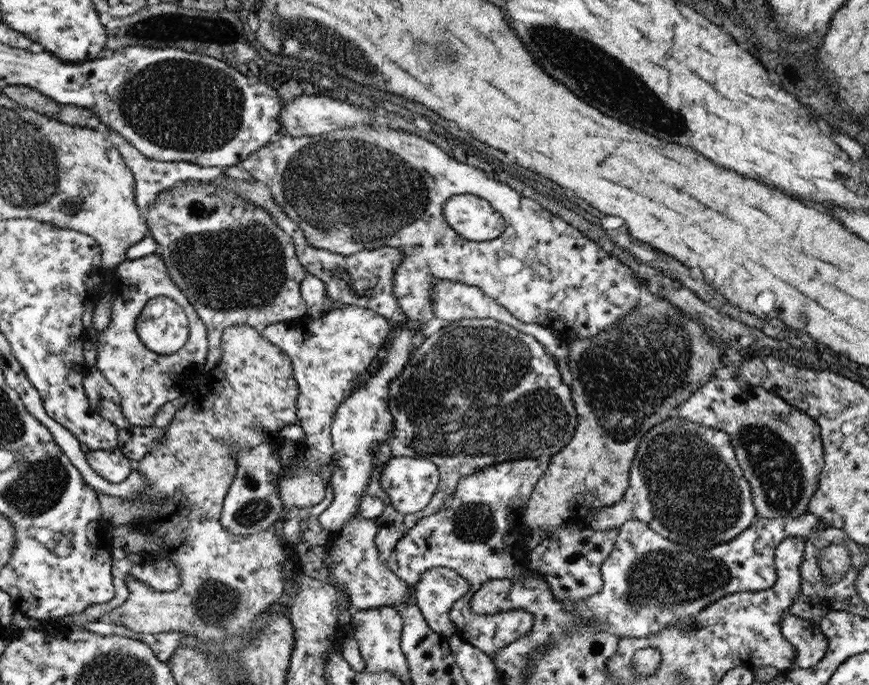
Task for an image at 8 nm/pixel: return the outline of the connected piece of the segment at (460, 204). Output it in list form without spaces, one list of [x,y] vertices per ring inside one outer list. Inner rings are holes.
[[[456,195],[442,206],[446,223],[468,240],[482,242],[498,238],[506,228],[504,217],[476,195]]]

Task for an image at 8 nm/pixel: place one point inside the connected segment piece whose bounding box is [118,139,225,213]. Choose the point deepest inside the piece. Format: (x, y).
(153, 176)

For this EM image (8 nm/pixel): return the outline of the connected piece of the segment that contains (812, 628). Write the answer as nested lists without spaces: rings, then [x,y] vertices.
[[[785,613],[781,624],[781,633],[795,649],[796,668],[808,669],[822,660],[828,651],[828,638],[822,634],[819,619],[804,619]]]

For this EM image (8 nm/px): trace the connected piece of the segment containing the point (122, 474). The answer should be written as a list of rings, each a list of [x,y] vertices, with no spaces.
[[[120,447],[112,451],[90,450],[86,453],[86,460],[98,475],[113,483],[128,479],[134,464]]]

